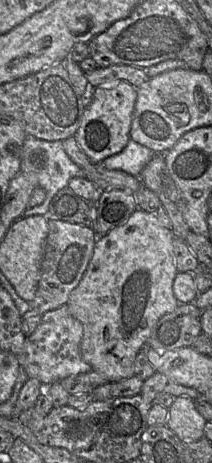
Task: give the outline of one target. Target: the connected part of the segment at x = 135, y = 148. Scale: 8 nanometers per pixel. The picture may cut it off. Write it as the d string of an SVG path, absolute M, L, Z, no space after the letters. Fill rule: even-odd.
M129 139L122 151L104 159L101 165L109 170L121 170L139 177L144 167L155 154L157 153L153 150Z

